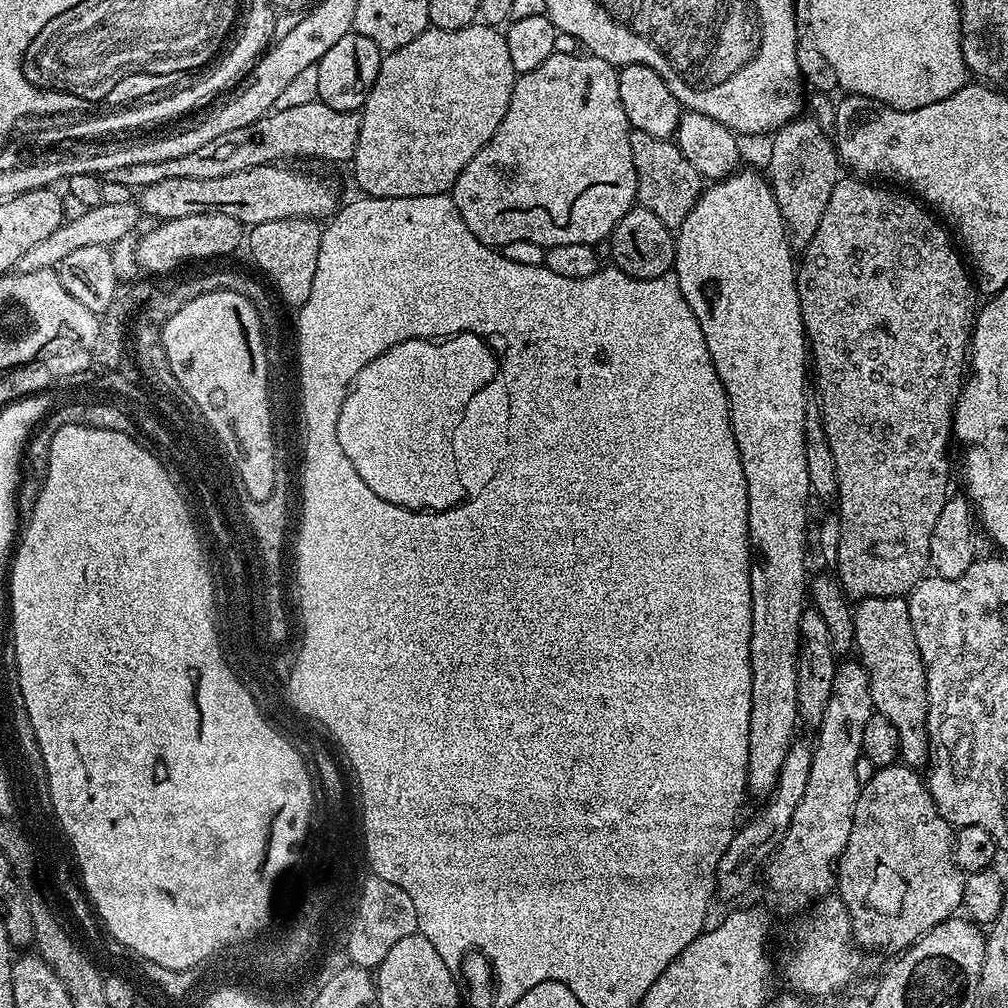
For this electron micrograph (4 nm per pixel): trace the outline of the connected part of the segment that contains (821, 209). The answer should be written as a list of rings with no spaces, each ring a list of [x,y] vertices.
[[[804,119],[791,120],[789,124],[775,129],[771,137],[773,153],[766,169],[766,179],[772,186],[788,231],[788,242],[796,250],[807,248],[810,238],[814,238],[838,179],[838,157],[833,137],[816,119]]]

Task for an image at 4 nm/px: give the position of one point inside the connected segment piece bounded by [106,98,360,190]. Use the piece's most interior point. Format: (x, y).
(315, 130)

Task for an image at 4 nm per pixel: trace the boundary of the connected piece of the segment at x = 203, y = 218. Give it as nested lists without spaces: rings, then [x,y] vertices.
[[[198,214],[197,216],[187,216],[186,218],[174,218],[157,223],[156,228],[152,228],[136,244],[136,260],[148,272],[153,272],[153,277],[164,278],[167,272],[175,270],[179,264],[184,264],[187,260],[202,260],[198,262],[212,262],[215,256],[228,256],[236,247],[241,247],[245,239],[246,232],[239,222],[234,218],[226,218],[222,214]]]

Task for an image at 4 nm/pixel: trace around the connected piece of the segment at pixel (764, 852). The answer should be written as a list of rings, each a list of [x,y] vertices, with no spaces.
[[[800,742],[793,743],[786,754],[785,762],[782,762],[782,770],[776,779],[775,790],[769,793],[766,803],[758,818],[750,819],[737,829],[730,840],[726,852],[718,860],[716,867],[717,895],[726,900],[732,900],[742,895],[752,884],[758,868],[760,869],[771,859],[776,851],[790,822],[793,821],[794,811],[806,792],[806,781],[810,776],[810,762],[812,761],[812,750],[807,745],[802,746]]]

